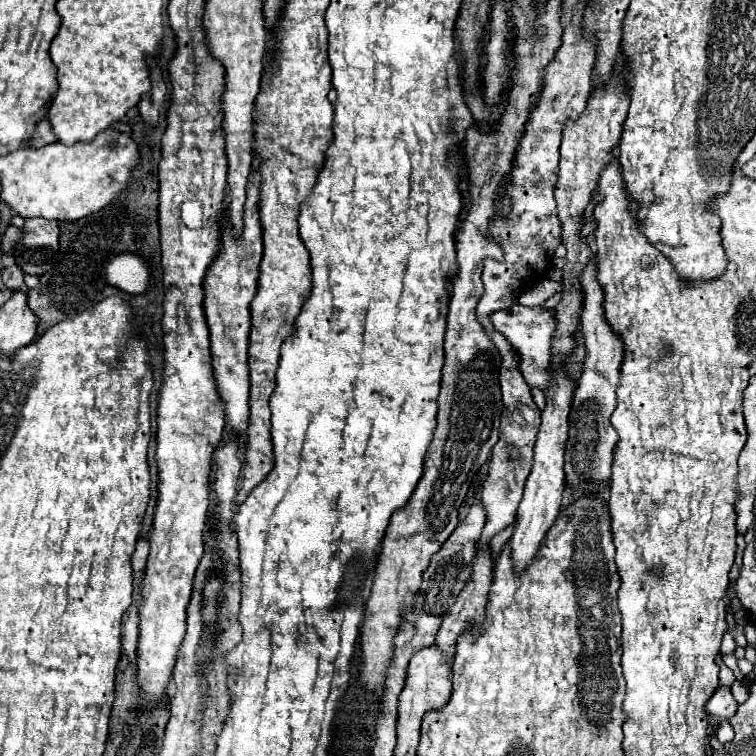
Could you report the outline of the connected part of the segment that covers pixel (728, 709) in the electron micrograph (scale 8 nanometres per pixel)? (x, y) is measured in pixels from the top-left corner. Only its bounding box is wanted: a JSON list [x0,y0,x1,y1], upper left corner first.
[707,685,737,723]

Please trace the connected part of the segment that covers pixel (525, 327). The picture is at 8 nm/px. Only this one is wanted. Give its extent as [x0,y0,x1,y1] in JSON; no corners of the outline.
[491,305,555,391]

